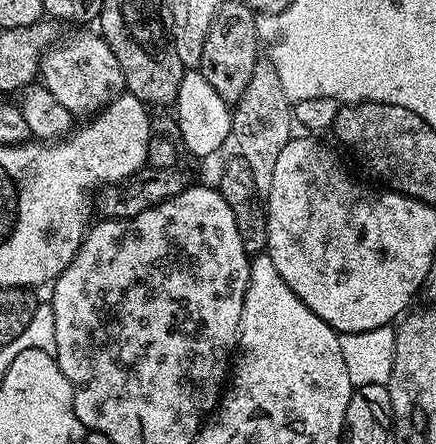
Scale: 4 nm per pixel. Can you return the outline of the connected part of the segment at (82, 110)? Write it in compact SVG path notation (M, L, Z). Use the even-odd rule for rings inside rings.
M101 34L74 35L71 39L64 39L55 42L43 54L40 82L71 115L93 117L126 91L120 61L116 61L116 53L112 53Z

